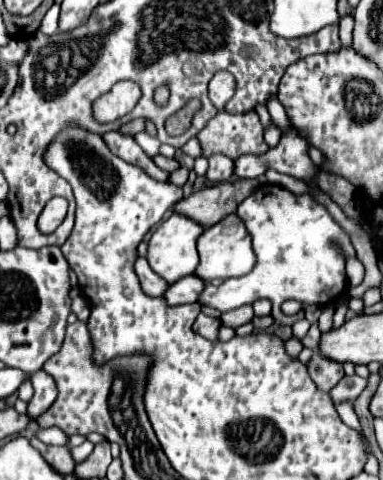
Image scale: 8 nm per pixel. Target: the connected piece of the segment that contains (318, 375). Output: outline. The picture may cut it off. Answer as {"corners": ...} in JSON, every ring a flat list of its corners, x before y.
{"corners":[[315,351,313,357,309,359,307,371,309,371,309,377,313,379,313,383,325,393,329,393,339,383,339,379,345,375,343,365,323,357,319,351]]}

